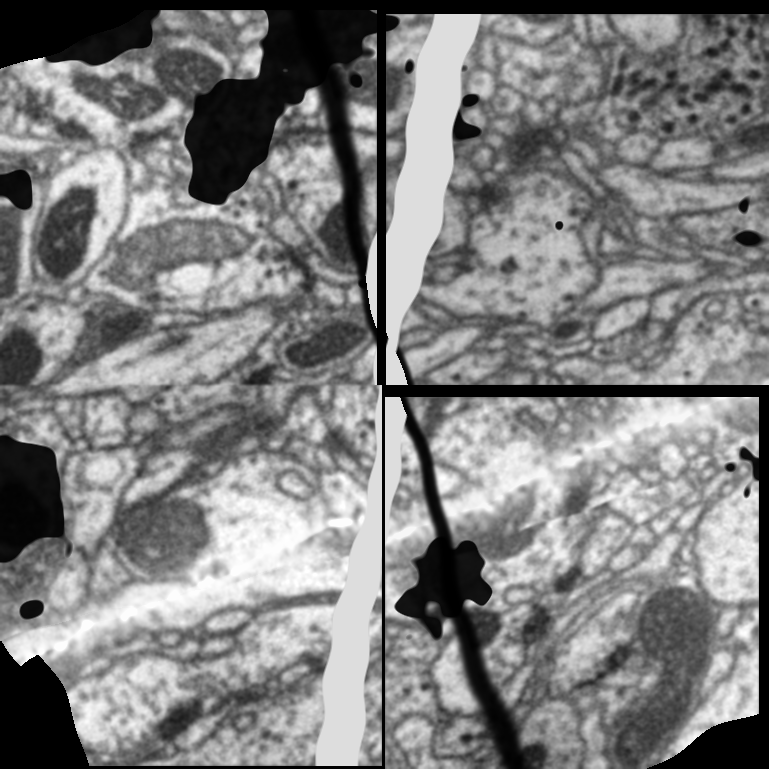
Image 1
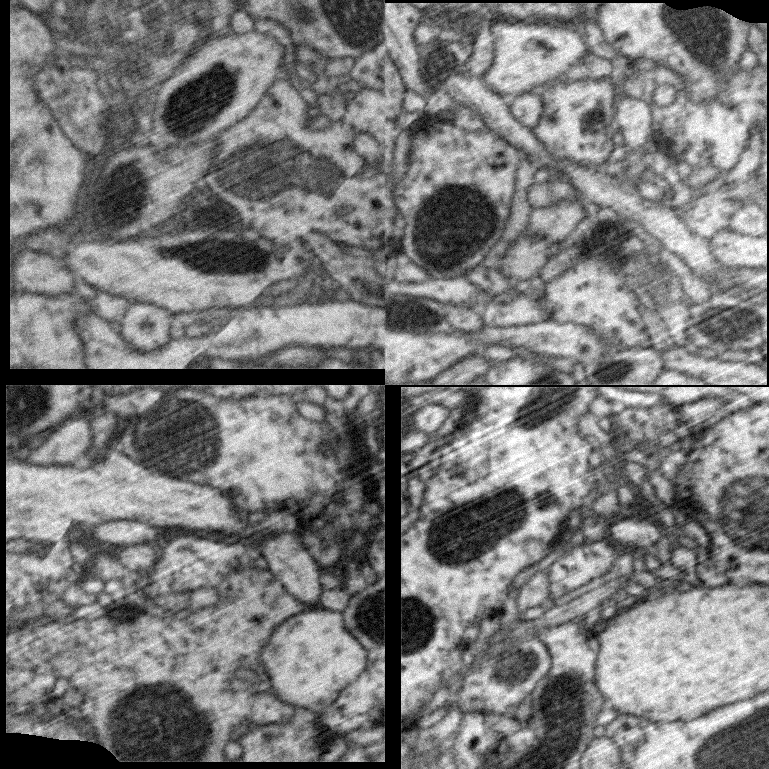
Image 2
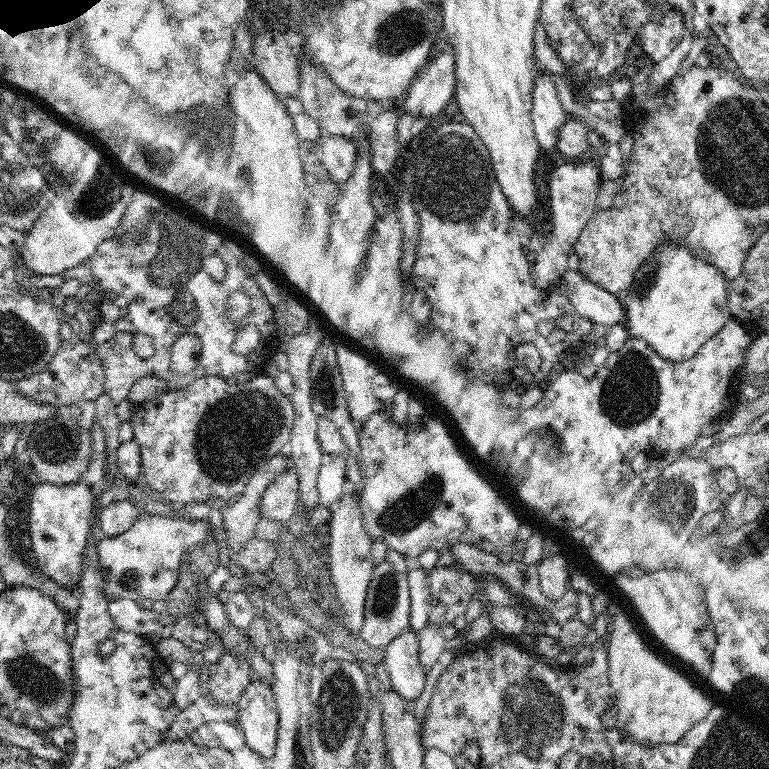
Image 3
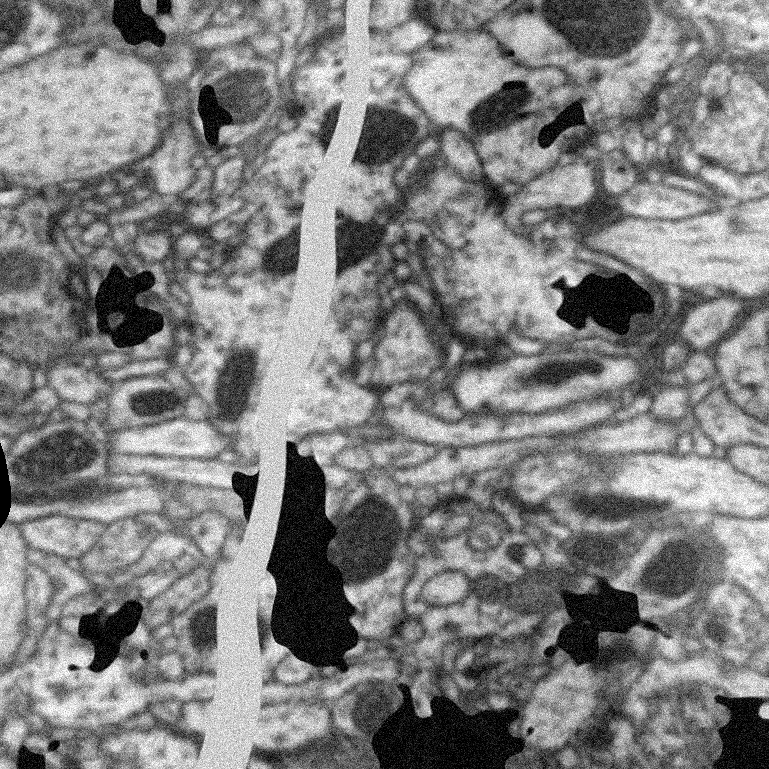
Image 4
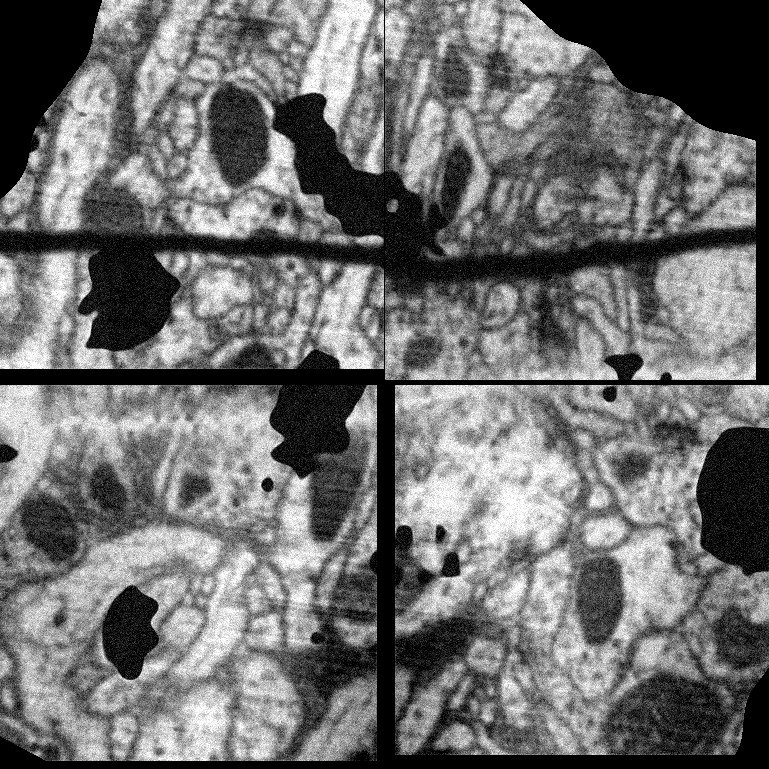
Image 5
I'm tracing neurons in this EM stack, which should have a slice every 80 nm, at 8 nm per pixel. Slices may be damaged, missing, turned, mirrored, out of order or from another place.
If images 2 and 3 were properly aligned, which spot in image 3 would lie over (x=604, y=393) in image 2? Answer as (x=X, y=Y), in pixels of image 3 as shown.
(x=410, y=558)

